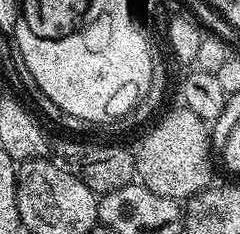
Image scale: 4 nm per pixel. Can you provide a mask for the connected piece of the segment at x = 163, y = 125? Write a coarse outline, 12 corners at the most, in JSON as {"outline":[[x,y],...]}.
{"outline":[[183,105],[141,136],[136,179],[193,199],[213,182],[209,124]]}

